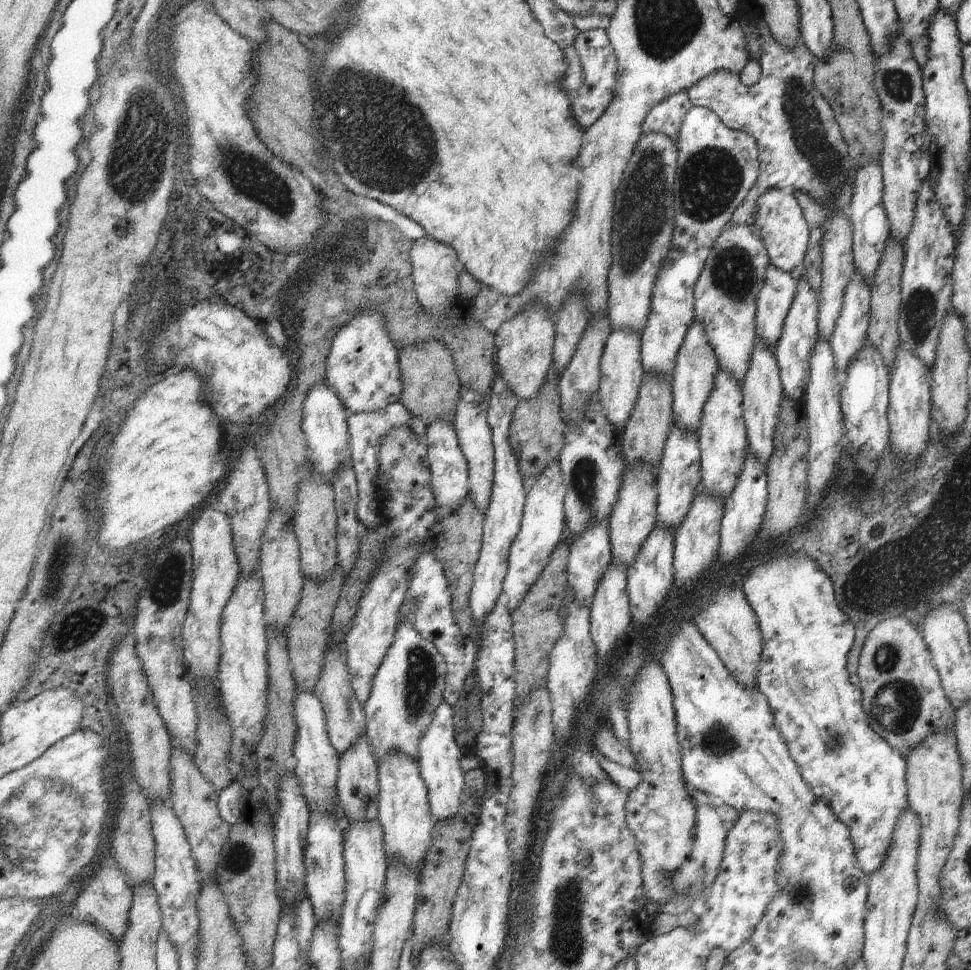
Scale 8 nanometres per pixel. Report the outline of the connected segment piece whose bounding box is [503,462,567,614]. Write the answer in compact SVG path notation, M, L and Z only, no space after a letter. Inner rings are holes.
M551 463L535 480L535 486L532 486L526 498L522 530L519 531L518 538L514 540L510 550L510 571L504 582L504 599L511 614L523 602L530 588L550 563L551 555L564 539L563 530L567 526L564 507L567 487L560 464Z

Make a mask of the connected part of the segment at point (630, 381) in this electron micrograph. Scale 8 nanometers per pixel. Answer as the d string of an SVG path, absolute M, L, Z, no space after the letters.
M626 329L612 331L604 348L601 367L602 380L598 396L606 408L606 415L611 424L625 430L638 403L645 373L642 361L642 333Z

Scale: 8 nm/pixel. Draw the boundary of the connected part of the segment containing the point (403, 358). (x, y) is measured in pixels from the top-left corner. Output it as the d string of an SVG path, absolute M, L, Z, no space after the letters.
M435 339L411 344L400 351L400 367L403 394L399 403L415 418L425 422L428 428L439 419L454 424L463 384L458 375L458 365L446 345Z

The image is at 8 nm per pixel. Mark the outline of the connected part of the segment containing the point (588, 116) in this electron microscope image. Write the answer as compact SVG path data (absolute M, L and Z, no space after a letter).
M606 29L580 31L575 46L582 60L586 83L578 91L569 92L569 97L574 111L574 118L578 120L583 128L588 129L605 114L605 111L614 101L618 86L618 58Z

